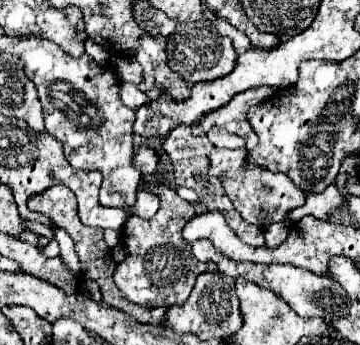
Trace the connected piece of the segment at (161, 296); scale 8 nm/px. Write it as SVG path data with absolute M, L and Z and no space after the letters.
M156 182L152 186L156 196L160 198L160 210L152 220L136 216L126 220L122 228L122 240L128 248L128 258L116 266L114 282L128 296L128 300L140 306L154 308L184 304L194 288L196 278L202 272L214 272L216 264L196 260L182 236L184 224L196 216L194 206L182 200L170 186L160 186Z

